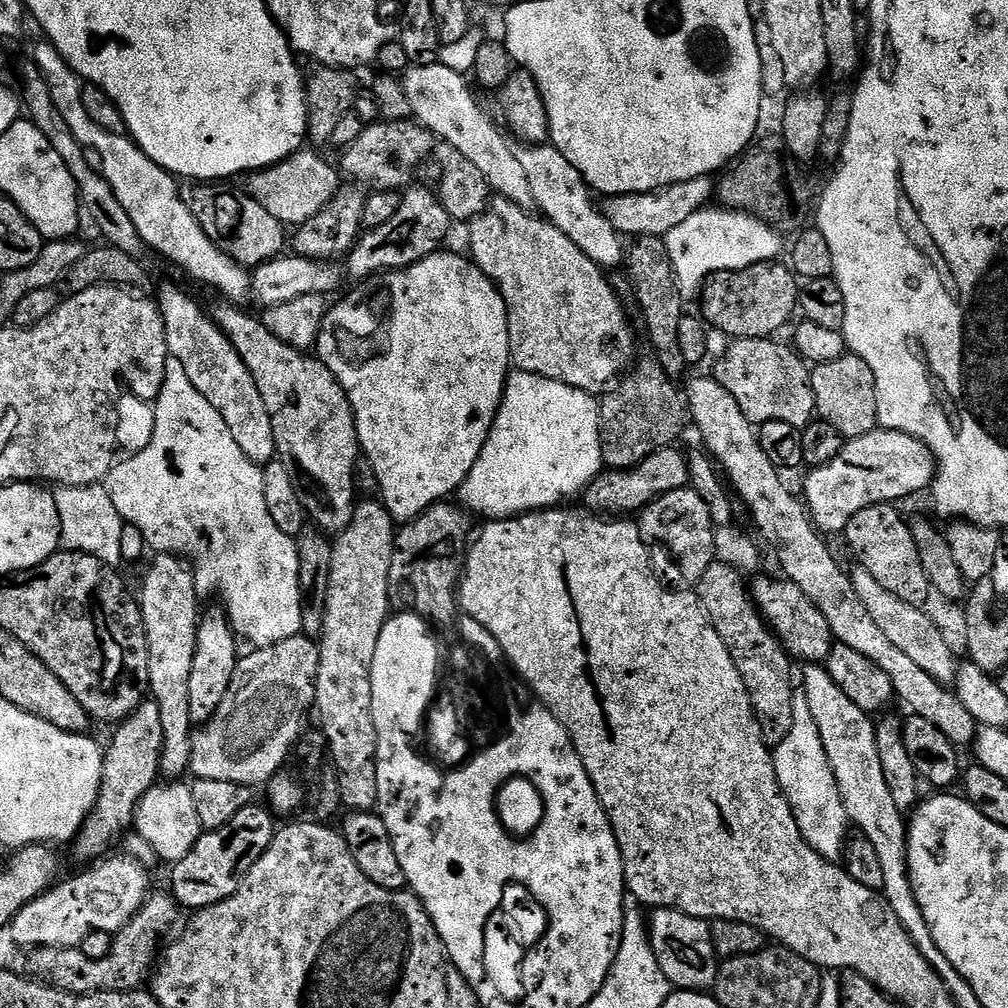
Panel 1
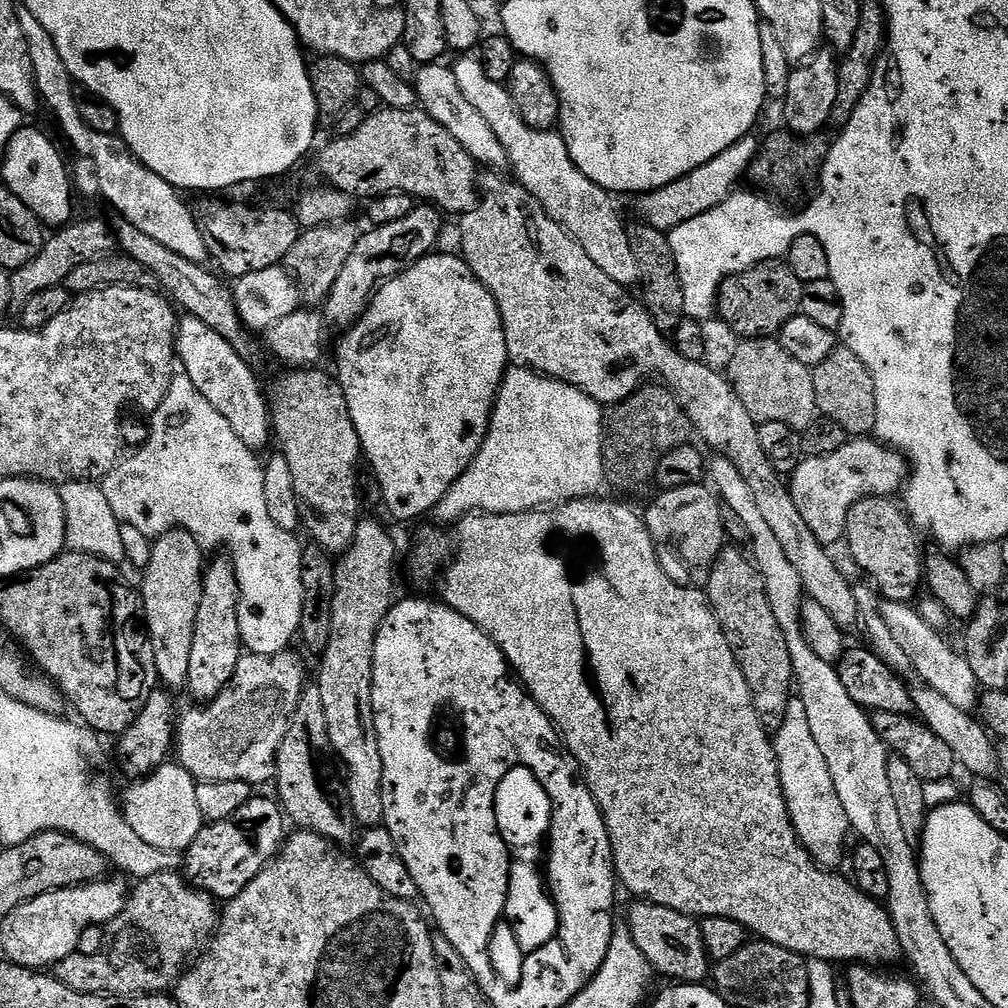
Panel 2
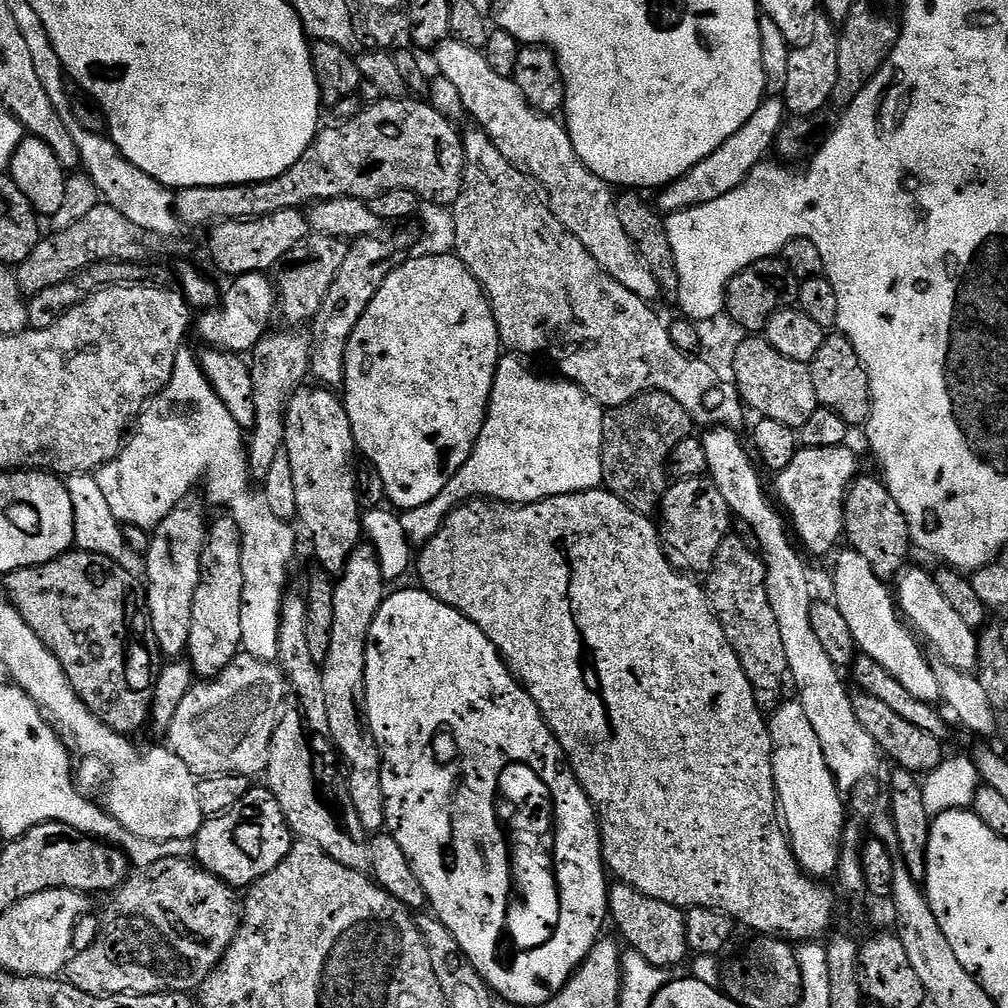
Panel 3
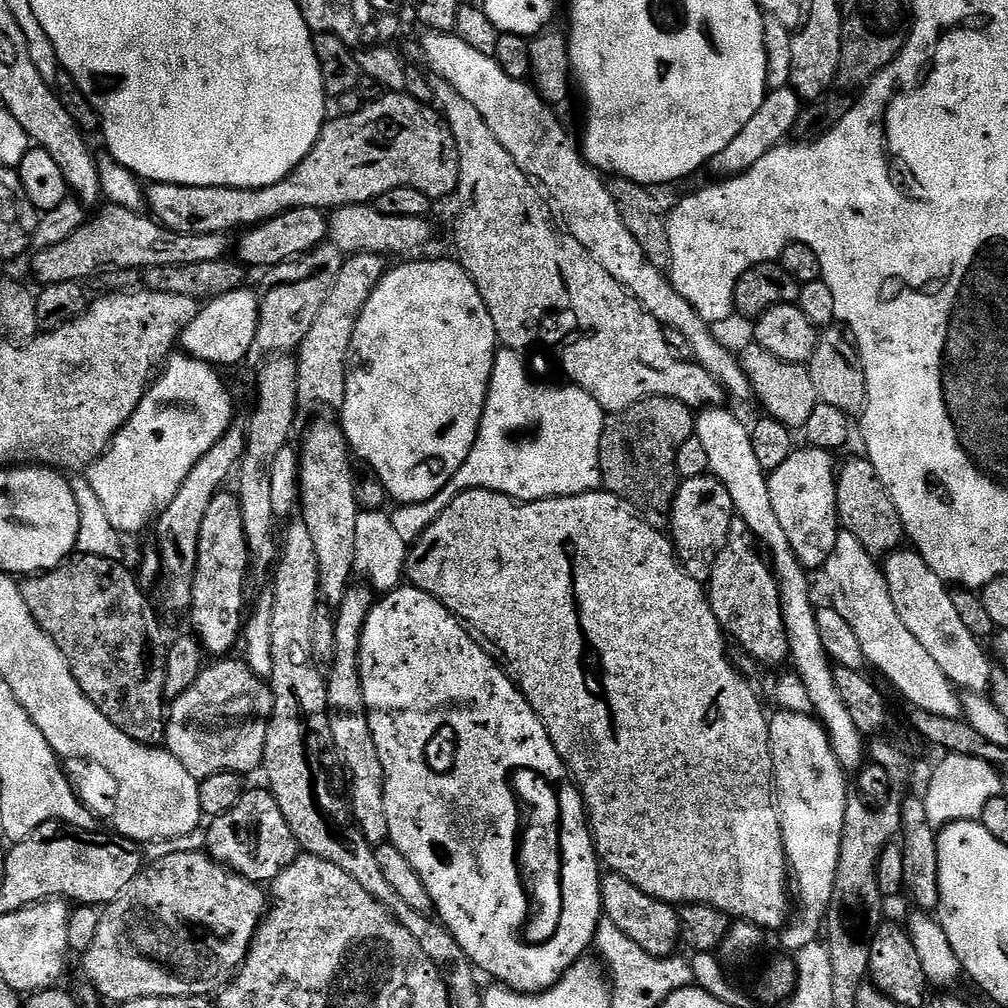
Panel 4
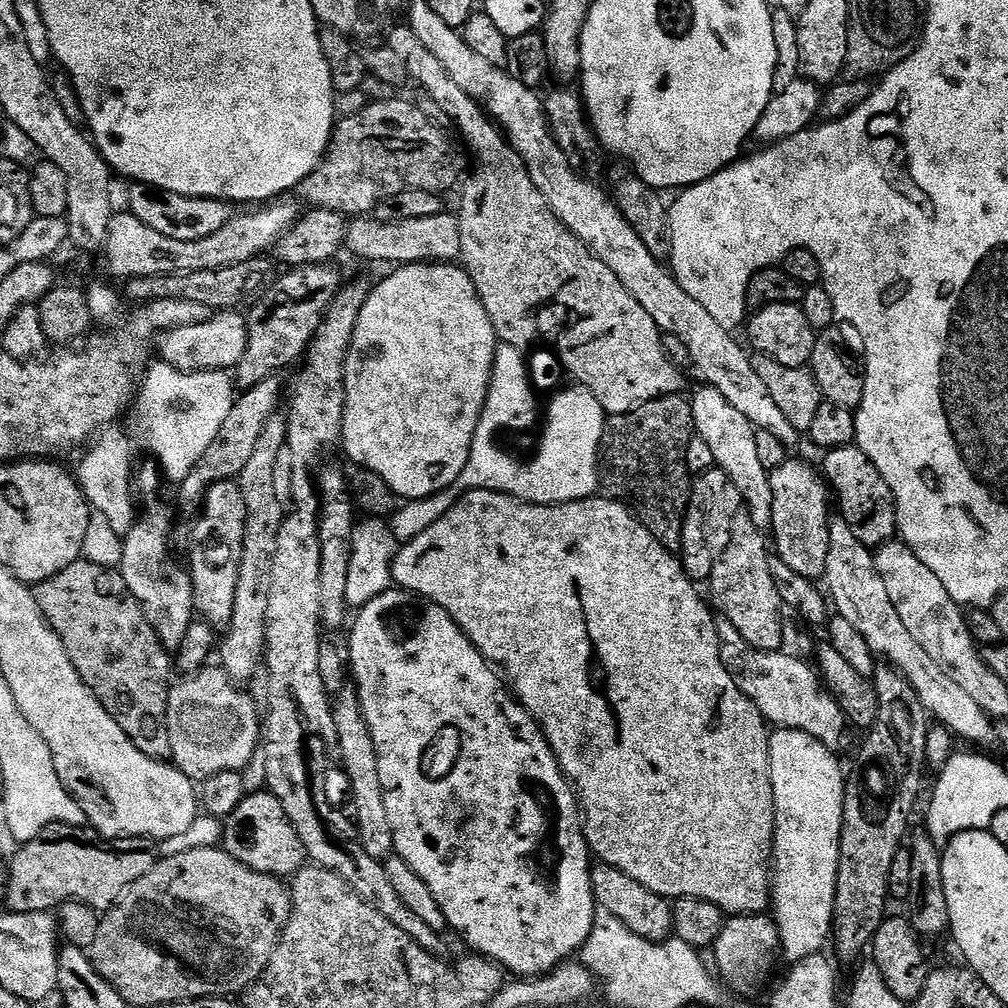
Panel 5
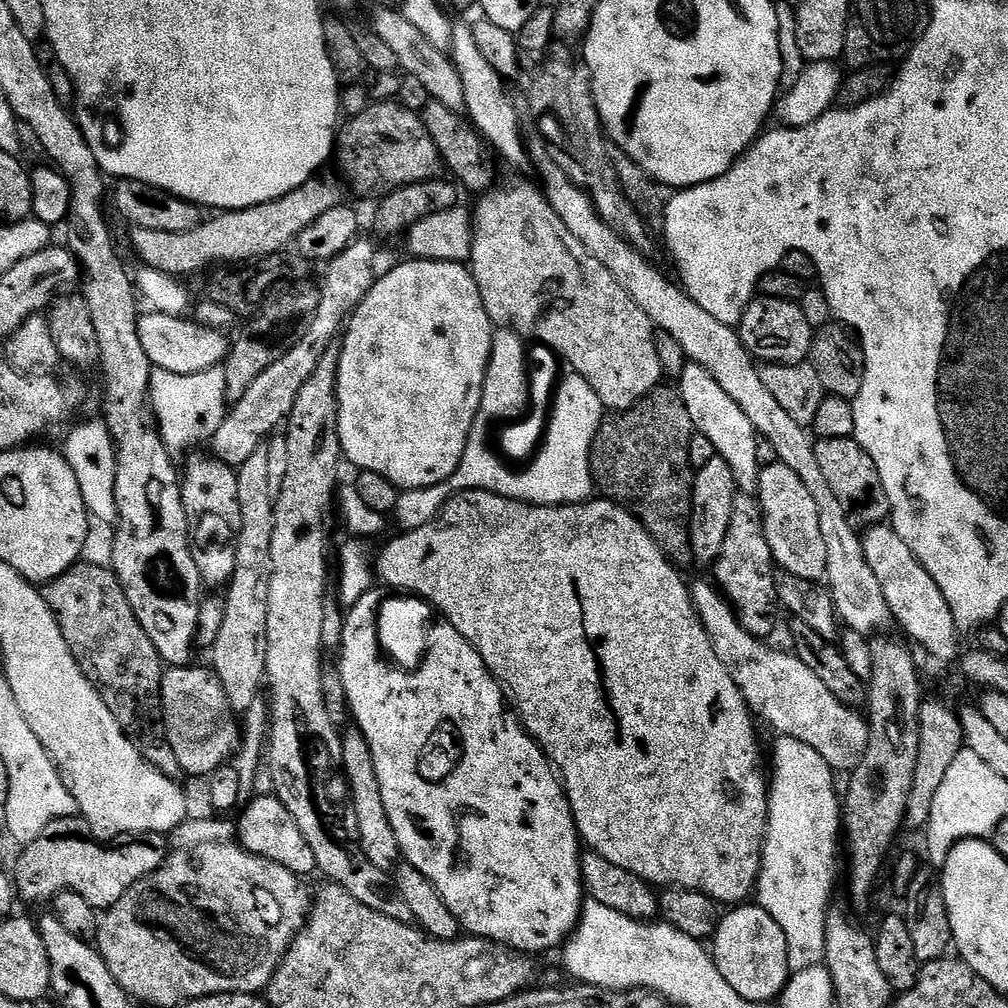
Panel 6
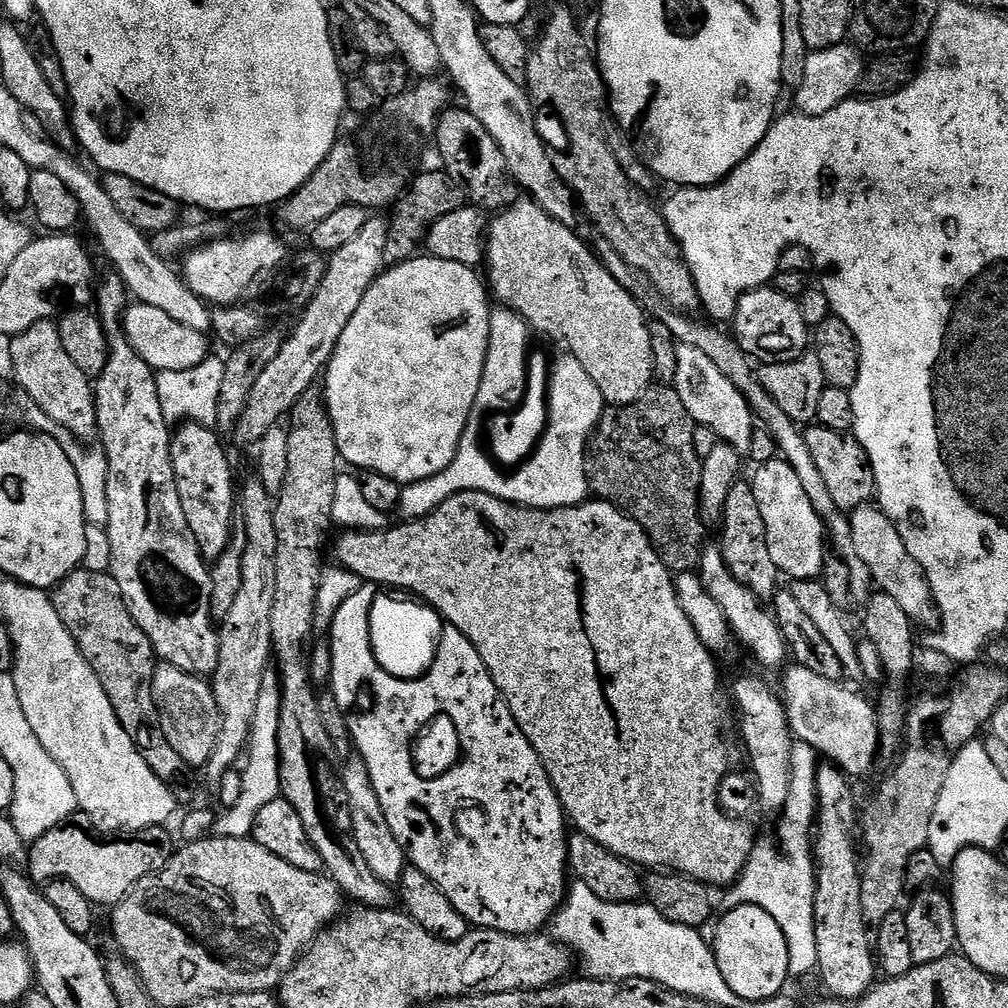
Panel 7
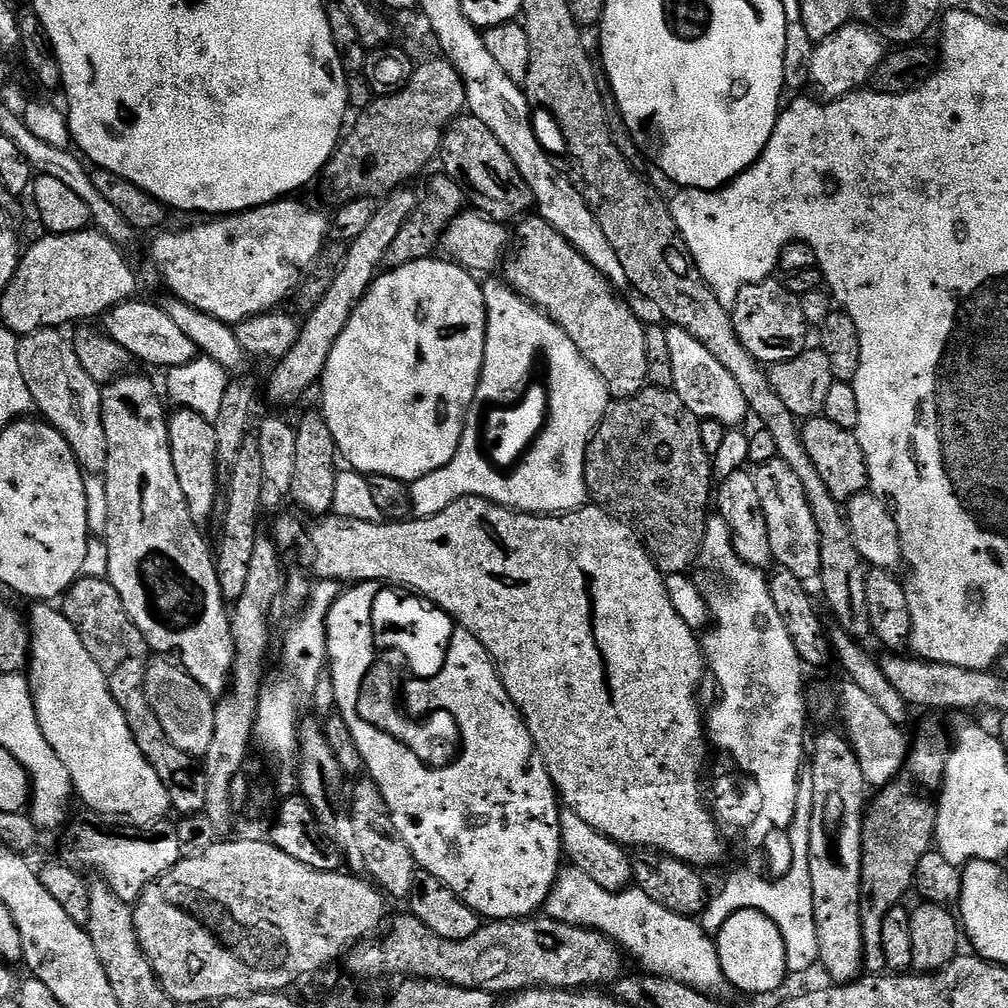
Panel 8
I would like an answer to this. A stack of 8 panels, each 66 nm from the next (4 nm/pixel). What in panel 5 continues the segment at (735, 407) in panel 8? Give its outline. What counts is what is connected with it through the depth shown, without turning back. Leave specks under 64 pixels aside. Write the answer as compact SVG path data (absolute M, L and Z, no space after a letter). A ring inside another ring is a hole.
M700 386L700 389L690 396L690 403L695 435L706 438L716 459L716 467L726 473L730 482L734 482L736 495L740 497L754 524L761 530L767 529L772 522L772 491L768 488L770 472L763 468L757 457L757 429L713 388Z

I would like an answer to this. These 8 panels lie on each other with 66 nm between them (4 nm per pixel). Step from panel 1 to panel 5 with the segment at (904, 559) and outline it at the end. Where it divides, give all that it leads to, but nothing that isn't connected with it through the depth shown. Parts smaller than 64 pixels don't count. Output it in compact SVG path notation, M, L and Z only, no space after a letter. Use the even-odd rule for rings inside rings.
M855 443L829 448L823 456L823 479L834 493L835 503L836 500L840 503L839 519L844 520L850 530L854 530L854 538L873 550L893 539L898 532L896 499L892 497L890 486L886 486L886 478L882 478L878 466L874 466L874 462L870 462L868 455Z

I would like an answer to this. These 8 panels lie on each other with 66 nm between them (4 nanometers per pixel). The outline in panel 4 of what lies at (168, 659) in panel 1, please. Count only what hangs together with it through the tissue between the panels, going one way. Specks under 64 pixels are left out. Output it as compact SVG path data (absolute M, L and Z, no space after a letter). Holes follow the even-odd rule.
M233 426L229 428L220 441L214 444L212 449L194 466L194 470L190 470L190 474L186 474L186 482L182 482L182 486L178 490L178 494L174 494L174 502L170 502L170 506L166 506L166 510L160 513L158 523L155 525L156 540L158 551L160 554L160 567L162 569L163 579L168 579L168 604L176 612L187 613L192 607L192 587L194 586L194 578L196 577L196 563L198 562L198 540L202 534L202 518L206 518L206 509L210 506L210 502L216 496L217 492L225 487L224 484L228 480L228 475L235 473L240 467L240 459L244 457L244 441L246 432L243 427Z

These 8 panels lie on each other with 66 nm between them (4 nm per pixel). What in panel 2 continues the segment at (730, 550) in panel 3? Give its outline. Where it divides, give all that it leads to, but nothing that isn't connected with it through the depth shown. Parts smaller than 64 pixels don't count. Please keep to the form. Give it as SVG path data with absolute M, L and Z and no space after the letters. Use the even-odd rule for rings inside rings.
M725 546L720 557L708 572L706 595L708 605L718 618L730 650L734 650L738 666L750 686L754 710L769 734L776 733L786 718L786 706L794 698L794 681L790 646L786 646L786 634L770 610L770 598L755 563L736 546Z

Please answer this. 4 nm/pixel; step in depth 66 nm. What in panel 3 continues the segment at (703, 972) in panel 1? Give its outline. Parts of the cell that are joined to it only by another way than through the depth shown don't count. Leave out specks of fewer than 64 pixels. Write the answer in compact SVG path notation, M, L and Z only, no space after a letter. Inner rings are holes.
M616 882L608 890L608 911L611 923L616 923L621 938L628 943L627 947L642 954L642 958L646 958L646 962L655 968L671 970L690 956L688 918L681 909L658 902L626 883Z

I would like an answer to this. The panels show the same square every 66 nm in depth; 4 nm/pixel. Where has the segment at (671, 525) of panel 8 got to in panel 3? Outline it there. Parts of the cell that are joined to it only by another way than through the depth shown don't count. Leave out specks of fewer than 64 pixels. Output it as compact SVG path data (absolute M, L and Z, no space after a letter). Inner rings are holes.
M648 392L637 400L615 409L614 414L604 417L604 437L602 438L602 474L604 475L603 487L613 492L626 506L635 512L651 517L652 511L659 509L664 502L664 496L670 487L670 461L675 457L676 447L682 441L693 435L694 425L692 419L670 398L661 392Z

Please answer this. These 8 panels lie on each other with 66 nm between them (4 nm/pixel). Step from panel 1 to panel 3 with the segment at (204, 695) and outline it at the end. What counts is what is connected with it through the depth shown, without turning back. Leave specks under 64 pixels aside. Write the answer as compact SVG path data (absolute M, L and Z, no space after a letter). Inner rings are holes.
M227 514L211 521L200 563L200 585L194 596L194 618L186 659L201 681L212 682L242 652L242 626L246 622L246 597L242 574L242 546L238 526Z

